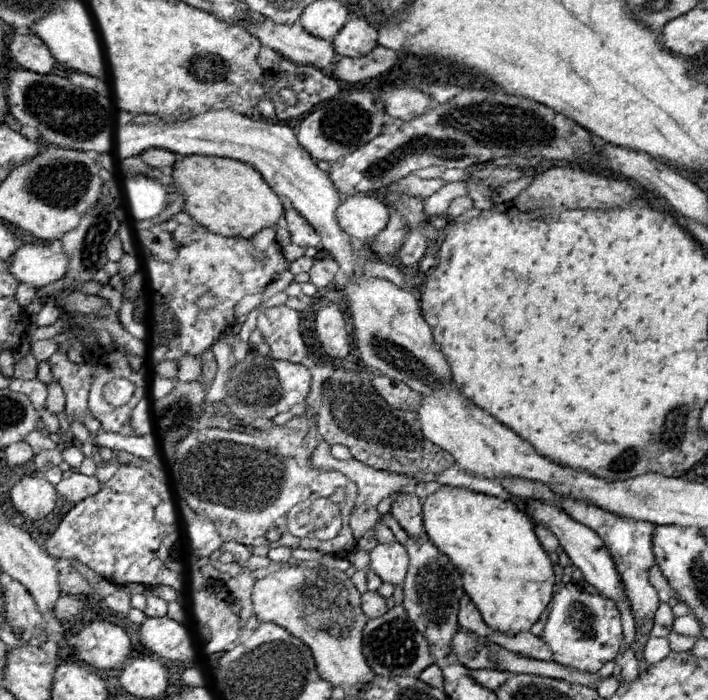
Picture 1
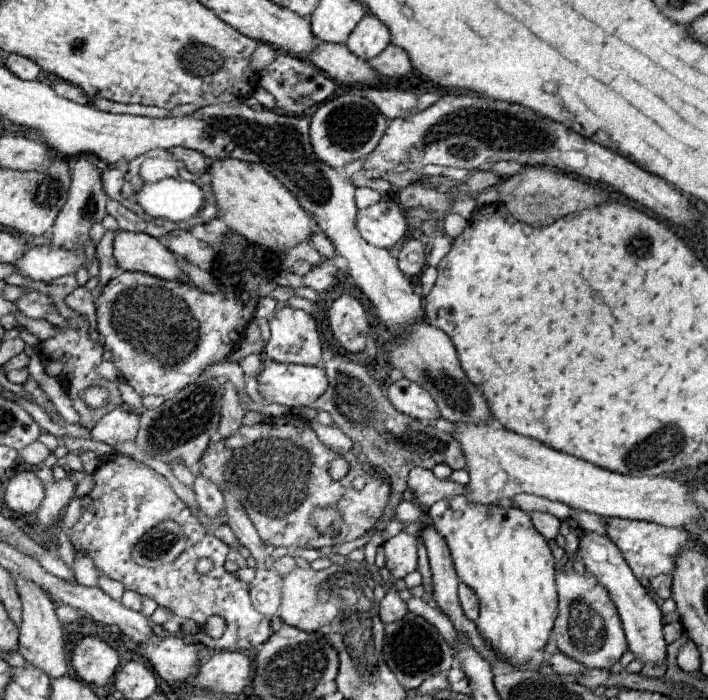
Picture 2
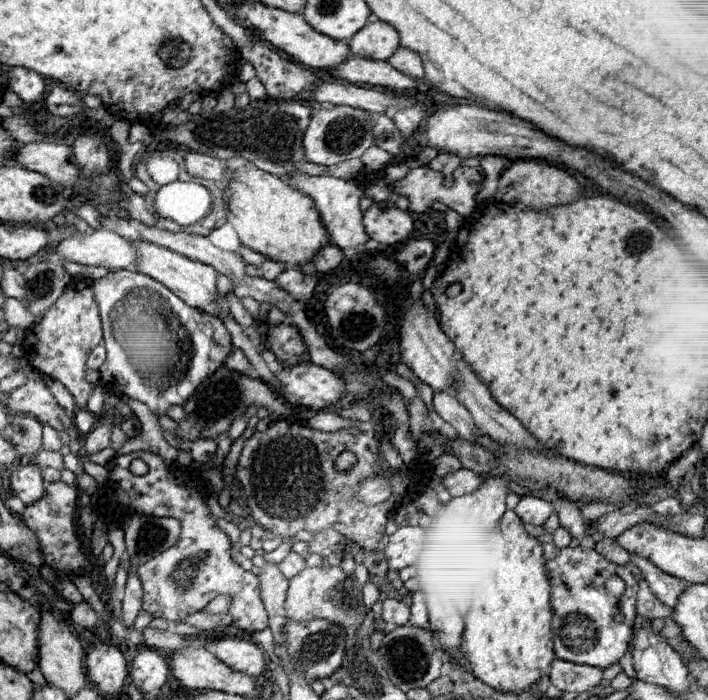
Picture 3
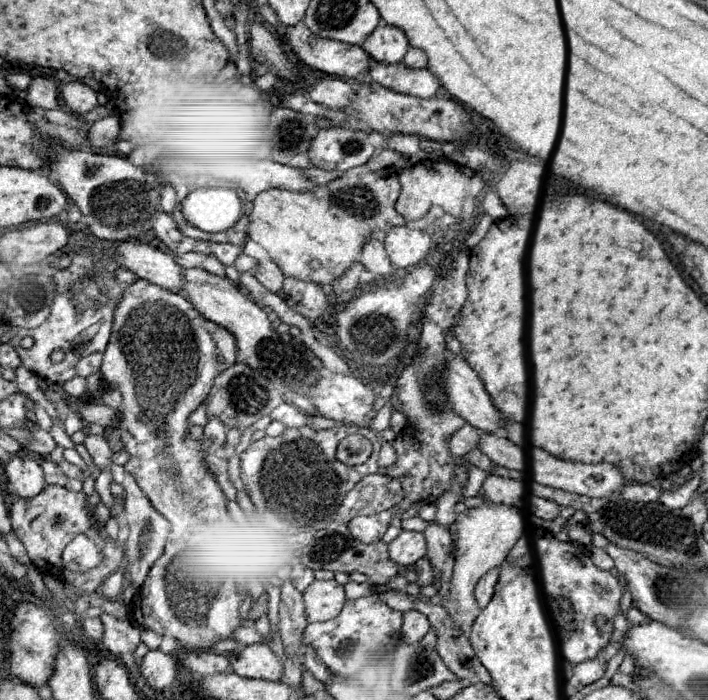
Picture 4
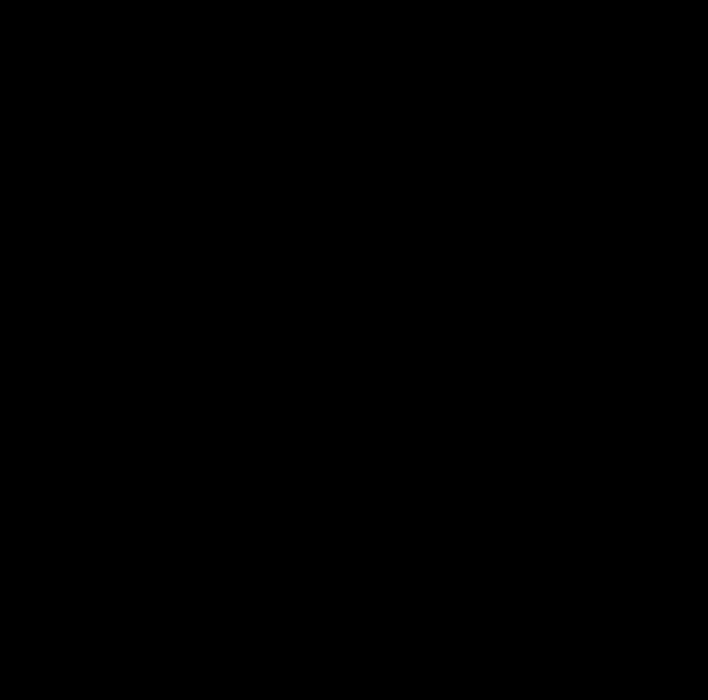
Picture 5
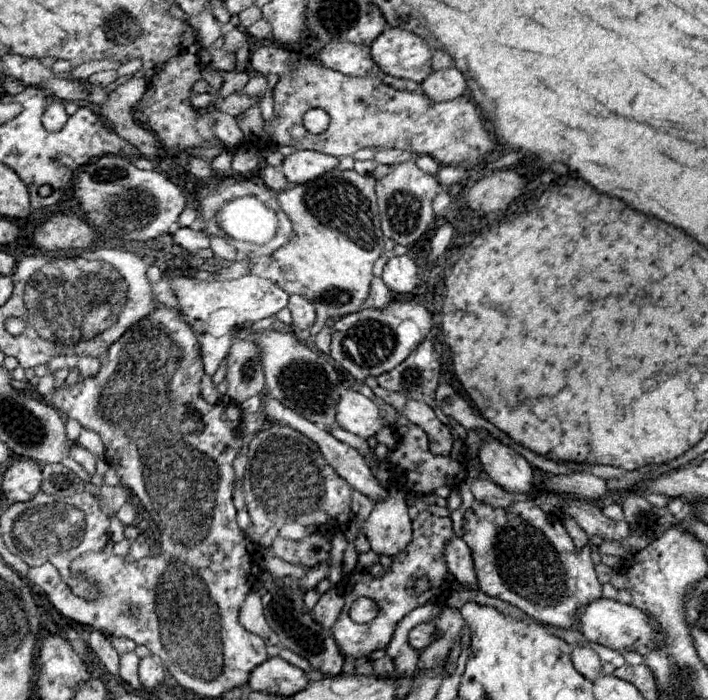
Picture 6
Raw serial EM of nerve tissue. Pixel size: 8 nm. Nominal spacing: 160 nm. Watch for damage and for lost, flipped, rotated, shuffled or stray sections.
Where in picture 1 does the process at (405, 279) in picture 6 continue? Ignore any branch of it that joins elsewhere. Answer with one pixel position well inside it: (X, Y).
(365, 216)

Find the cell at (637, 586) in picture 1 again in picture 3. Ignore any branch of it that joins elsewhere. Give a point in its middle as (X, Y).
(695, 561)

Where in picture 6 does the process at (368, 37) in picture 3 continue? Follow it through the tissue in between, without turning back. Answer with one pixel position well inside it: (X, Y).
(399, 53)

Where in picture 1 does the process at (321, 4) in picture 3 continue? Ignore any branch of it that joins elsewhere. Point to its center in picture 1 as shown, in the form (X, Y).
(327, 17)

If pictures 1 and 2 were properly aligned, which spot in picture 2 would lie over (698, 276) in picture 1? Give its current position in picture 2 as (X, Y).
(700, 275)

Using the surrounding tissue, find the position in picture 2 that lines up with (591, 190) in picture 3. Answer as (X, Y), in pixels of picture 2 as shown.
(587, 194)

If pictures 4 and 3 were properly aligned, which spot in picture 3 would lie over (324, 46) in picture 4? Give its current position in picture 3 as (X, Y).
(316, 43)

